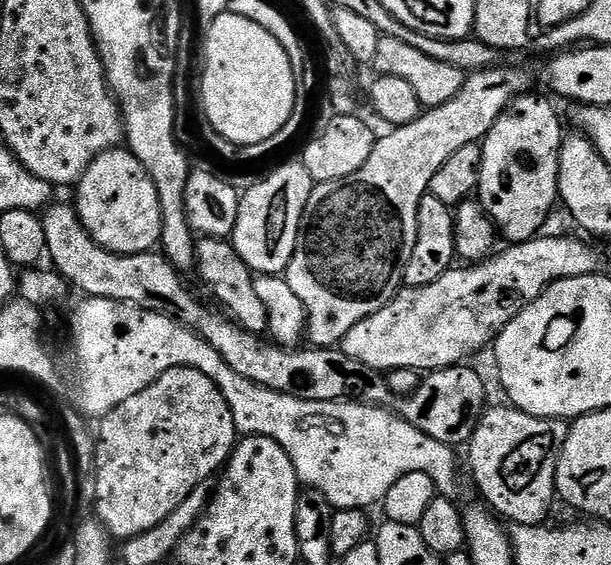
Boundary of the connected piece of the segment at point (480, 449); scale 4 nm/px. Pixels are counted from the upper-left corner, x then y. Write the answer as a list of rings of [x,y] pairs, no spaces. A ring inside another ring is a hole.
[[[511,404],[503,405],[485,409],[481,414],[476,431],[466,443],[468,466],[483,501],[501,519],[509,518],[509,523],[517,526],[539,526],[547,519],[544,517],[552,506],[552,498],[554,502],[557,497],[556,461],[569,423],[559,418],[530,416]]]

